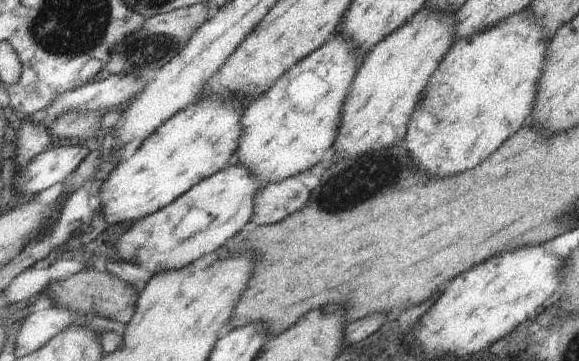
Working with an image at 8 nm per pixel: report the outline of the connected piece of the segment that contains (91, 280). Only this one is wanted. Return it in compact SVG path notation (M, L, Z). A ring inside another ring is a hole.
M89 266L65 279L54 280L45 294L55 308L63 308L89 316L100 316L123 324L131 322L140 298L140 294L131 284L127 284L106 270L89 268Z

